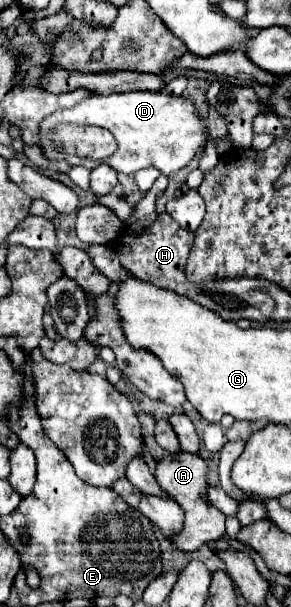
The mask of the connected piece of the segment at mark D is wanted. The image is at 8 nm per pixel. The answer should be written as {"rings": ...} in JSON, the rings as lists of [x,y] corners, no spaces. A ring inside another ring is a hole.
{"rings":[[[130,91],[98,95],[80,101],[72,109],[54,111],[42,121],[42,135],[56,123],[76,123],[76,125],[98,125],[108,129],[118,149],[114,155],[104,159],[118,173],[132,175],[146,167],[156,167],[164,175],[172,175],[184,169],[196,155],[200,147],[206,145],[206,125],[200,119],[196,105],[184,97],[172,97],[166,91]]]}

